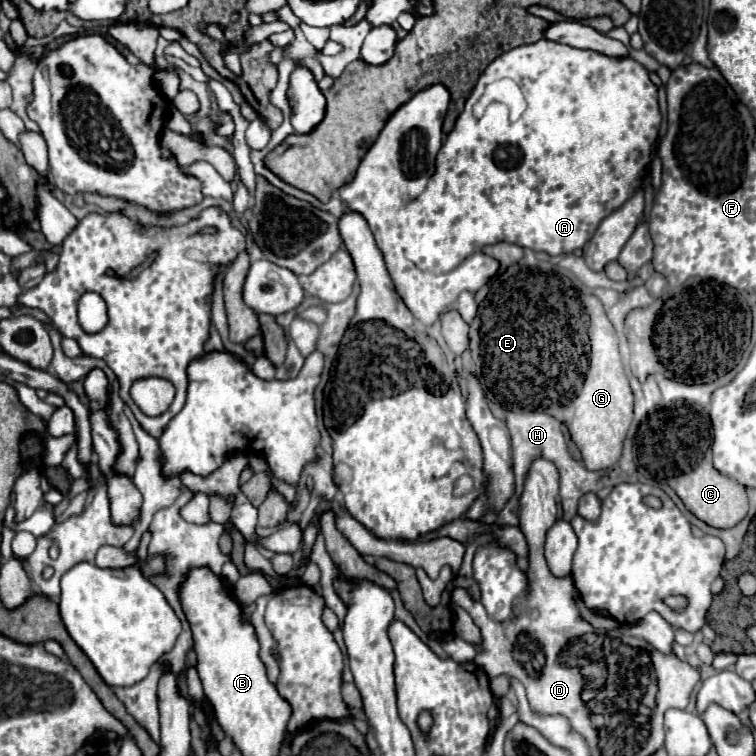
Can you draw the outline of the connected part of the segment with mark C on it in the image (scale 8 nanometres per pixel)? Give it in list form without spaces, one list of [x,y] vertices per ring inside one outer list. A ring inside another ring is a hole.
[[[706,453],[706,457],[702,459],[702,463],[696,469],[692,469],[690,473],[672,477],[668,481],[668,485],[676,491],[676,495],[682,499],[682,503],[684,503],[684,507],[688,511],[694,513],[700,521],[708,523],[710,527],[718,527],[718,529],[734,527],[748,513],[746,487],[740,485],[740,483],[736,483],[734,479],[718,473],[718,469],[714,469],[714,465],[712,465],[710,453]]]

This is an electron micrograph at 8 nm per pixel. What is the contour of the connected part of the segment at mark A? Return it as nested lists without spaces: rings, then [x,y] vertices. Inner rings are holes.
[[[540,39],[536,43],[520,45],[516,49],[502,53],[480,75],[470,99],[466,101],[464,111],[456,119],[452,133],[446,137],[442,149],[438,151],[436,173],[426,183],[426,191],[420,193],[418,199],[412,201],[406,209],[408,211],[408,225],[406,225],[406,235],[404,235],[406,257],[418,269],[448,273],[450,269],[458,267],[470,253],[482,249],[484,245],[492,245],[492,243],[500,243],[500,241],[516,243],[520,247],[528,247],[534,251],[544,251],[548,255],[566,255],[566,253],[572,253],[574,249],[582,249],[588,243],[588,239],[594,235],[596,227],[600,225],[600,221],[604,217],[608,217],[612,211],[621,207],[640,187],[645,188],[650,183],[650,172],[646,172],[644,167],[650,161],[650,147],[652,147],[650,137],[658,135],[660,123],[662,123],[662,113],[658,107],[658,89],[650,81],[648,71],[634,59],[612,59],[612,57],[600,55],[596,51],[576,49],[576,47],[562,45],[562,43],[556,43],[550,39]],[[486,111],[496,111],[496,115],[508,113],[510,121],[488,119],[484,115]]]

